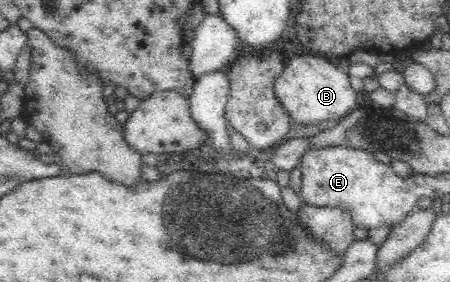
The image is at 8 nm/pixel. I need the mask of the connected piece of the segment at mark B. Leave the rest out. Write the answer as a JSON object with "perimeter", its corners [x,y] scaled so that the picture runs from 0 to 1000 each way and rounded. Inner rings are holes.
{"perimeter":[[[667,191],[653,199],[611,291],[609,330],[631,390],[662,440],[698,440],[760,418],[793,372],[793,326],[776,291],[776,270],[753,255],[747,216],[711,191]]]}

